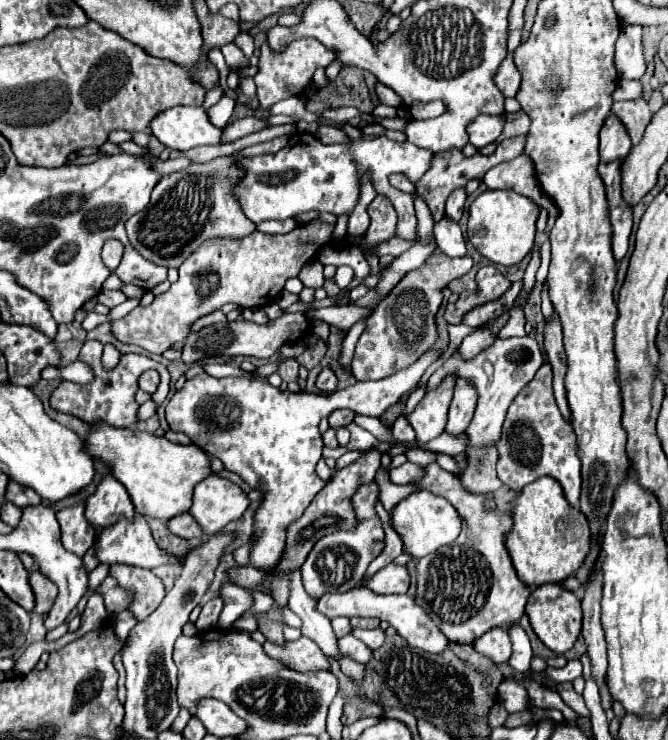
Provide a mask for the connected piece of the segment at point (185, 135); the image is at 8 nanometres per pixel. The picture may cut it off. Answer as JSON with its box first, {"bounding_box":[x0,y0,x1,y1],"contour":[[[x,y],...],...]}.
{"bounding_box":[151,85,222,151],"contour":[[[217,85],[213,91],[209,91],[201,107],[173,107],[155,115],[155,119],[151,119],[151,135],[155,135],[165,147],[179,151],[219,143],[221,129],[211,125],[205,111],[207,107],[215,105],[222,94],[222,88]]]}

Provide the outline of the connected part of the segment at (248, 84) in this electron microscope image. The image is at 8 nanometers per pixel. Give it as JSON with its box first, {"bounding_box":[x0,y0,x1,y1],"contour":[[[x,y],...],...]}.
{"bounding_box":[239,77,255,101],"contour":[[[251,77],[241,79],[239,89],[241,89],[241,99],[243,99],[243,101],[251,101],[251,99],[255,97],[255,83],[253,83]]]}

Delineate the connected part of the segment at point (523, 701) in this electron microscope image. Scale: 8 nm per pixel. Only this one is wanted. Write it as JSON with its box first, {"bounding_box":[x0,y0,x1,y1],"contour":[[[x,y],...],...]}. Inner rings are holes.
{"bounding_box":[499,679,529,713],"contour":[[[503,679],[499,683],[499,697],[503,701],[503,707],[509,711],[509,713],[515,713],[515,711],[523,711],[527,709],[529,705],[529,695],[527,695],[527,689],[517,683],[515,679]]]}

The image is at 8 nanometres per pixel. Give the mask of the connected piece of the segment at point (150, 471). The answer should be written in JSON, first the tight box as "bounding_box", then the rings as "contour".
{"bounding_box":[85,423,213,521],"contour":[[[105,423],[91,425],[85,447],[91,457],[109,463],[115,477],[129,491],[139,515],[149,515],[163,521],[187,513],[191,509],[195,485],[213,473],[209,455],[197,445],[171,443],[165,437],[157,437],[147,431],[115,429]]]}

